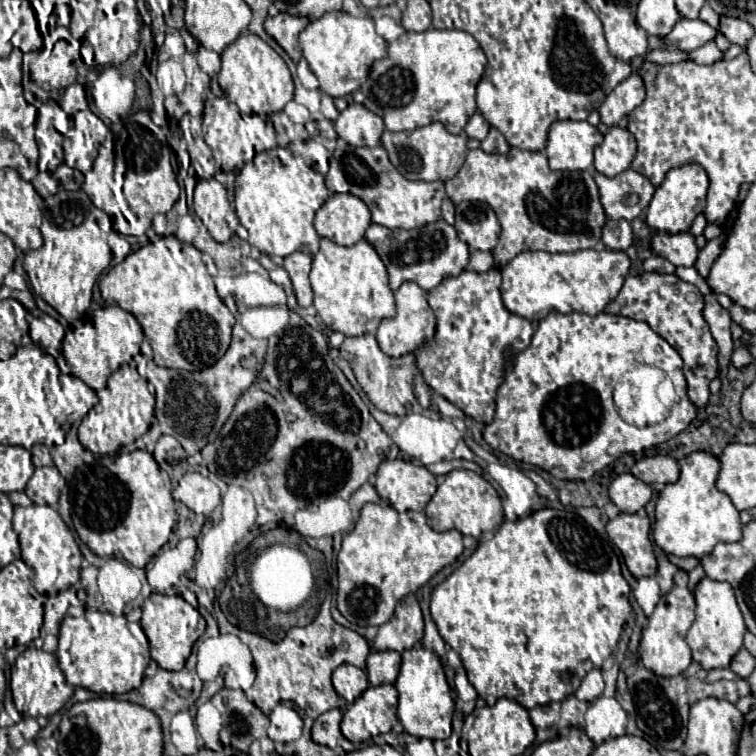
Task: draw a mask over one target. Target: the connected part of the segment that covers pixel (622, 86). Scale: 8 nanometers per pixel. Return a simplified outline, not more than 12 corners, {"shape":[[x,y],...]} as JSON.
{"shape":[[635,71],[621,81],[599,107],[609,127],[627,117],[645,99]]}

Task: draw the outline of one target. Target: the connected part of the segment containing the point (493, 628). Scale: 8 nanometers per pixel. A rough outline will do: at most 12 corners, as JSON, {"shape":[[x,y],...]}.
{"shape":[[503,521],[431,617],[493,705],[563,701],[633,613],[611,543]]}

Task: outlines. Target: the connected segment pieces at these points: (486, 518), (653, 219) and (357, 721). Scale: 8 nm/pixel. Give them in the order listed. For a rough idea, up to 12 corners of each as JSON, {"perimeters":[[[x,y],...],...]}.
{"perimeters":[[[455,469],[425,507],[433,531],[479,539],[503,521],[487,479]],[[697,163],[665,175],[647,207],[657,233],[685,233],[705,209]],[[369,687],[343,713],[341,733],[365,743],[397,723],[397,689]]]}

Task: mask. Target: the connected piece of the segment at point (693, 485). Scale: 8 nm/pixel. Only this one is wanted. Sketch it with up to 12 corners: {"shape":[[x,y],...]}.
{"shape":[[717,457],[681,459],[655,507],[667,555],[739,541],[739,511],[713,485]]}

